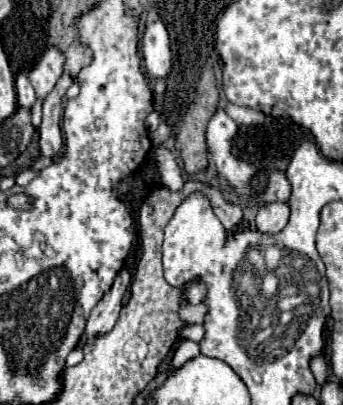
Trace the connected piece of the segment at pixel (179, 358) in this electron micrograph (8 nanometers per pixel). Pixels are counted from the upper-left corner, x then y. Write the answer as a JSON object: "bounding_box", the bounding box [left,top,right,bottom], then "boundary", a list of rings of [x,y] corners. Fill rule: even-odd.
{"bounding_box":[172,339,198,369],"boundary":[[[184,339],[184,341],[178,345],[176,353],[174,353],[172,365],[174,365],[176,369],[180,369],[186,361],[190,361],[190,359],[194,359],[194,357],[198,357],[198,343],[190,343],[188,339]]]}

